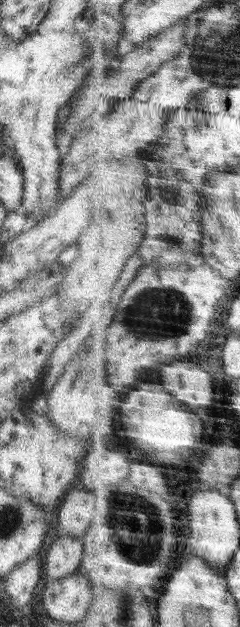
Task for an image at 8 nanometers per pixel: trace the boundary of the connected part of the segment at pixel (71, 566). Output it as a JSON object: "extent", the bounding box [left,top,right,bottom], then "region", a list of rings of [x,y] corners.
{"extent":[43,536,83,580],"region":[[[62,536],[46,551],[43,569],[47,579],[69,580],[74,578],[81,567],[83,542],[81,537]]]}

